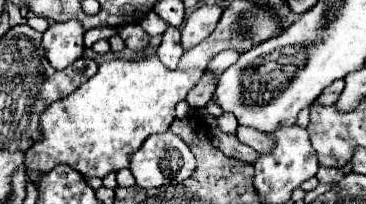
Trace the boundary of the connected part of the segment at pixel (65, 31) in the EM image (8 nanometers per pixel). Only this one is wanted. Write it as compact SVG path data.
M79 21L55 23L43 33L41 41L43 41L45 57L49 65L53 65L53 69L61 71L83 55L85 51L83 33L85 29L81 27Z

